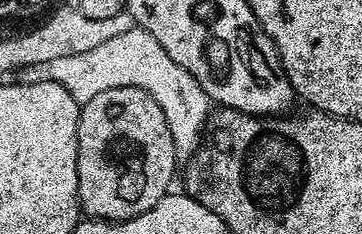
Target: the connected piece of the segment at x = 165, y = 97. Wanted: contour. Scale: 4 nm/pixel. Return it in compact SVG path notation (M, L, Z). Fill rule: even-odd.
M137 27L105 40L90 51L20 67L16 72L16 81L19 85L45 81L60 83L60 87L64 87L64 91L68 91L68 95L80 103L112 87L142 89L152 95L160 111L164 111L168 131L172 131L175 154L182 159L193 157L194 150L203 144L204 130L212 112L212 102L204 87L200 87L194 76L184 71L184 67L180 67L180 63L176 63L176 59L172 59L172 55L168 55L168 51L164 51L164 47L160 47L160 43L148 35L148 31Z

